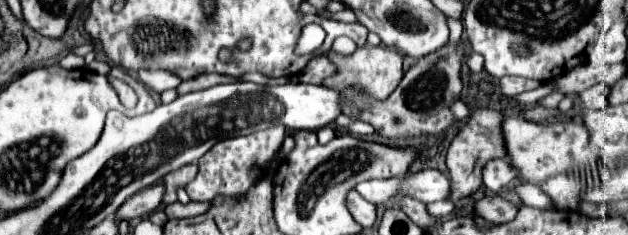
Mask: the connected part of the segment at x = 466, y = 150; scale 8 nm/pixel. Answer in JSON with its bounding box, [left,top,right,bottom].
[446,108,506,202]

